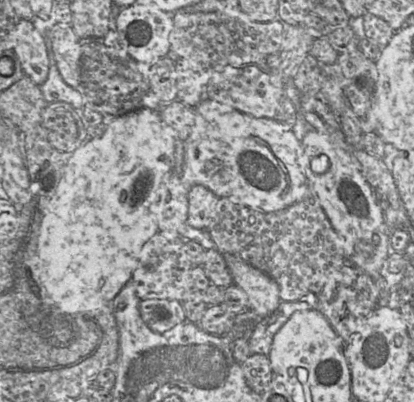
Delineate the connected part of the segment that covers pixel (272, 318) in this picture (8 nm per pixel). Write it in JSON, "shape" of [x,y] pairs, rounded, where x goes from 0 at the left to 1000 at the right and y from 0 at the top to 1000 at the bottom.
{"shape":[[[720,736],[710,746],[676,744],[671,766],[657,781],[628,796],[599,848],[606,881],[647,886],[664,831],[710,776],[763,769],[768,741],[749,756],[729,751],[729,739]]]}

